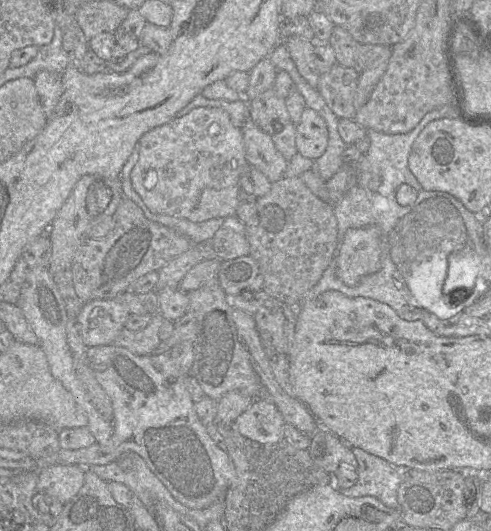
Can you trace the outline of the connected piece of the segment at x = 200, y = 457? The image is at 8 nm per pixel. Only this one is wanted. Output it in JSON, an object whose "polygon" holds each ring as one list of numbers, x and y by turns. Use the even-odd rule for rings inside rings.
{"polygon":[[113,344,88,348,87,360,95,378,111,399,113,437,106,445,95,443,77,450,60,449,50,457,34,459,46,460,50,465,90,467,116,462,127,453,136,453,170,493,184,505,194,509,204,509,218,500,223,500,236,477,236,469,226,450,215,444,196,414,195,403,188,391,188,381,191,376,184,373,168,354,138,356]]}

